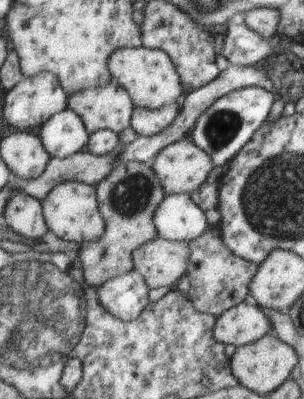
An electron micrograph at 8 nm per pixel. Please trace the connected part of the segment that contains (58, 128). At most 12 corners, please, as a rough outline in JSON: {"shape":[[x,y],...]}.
{"shape":[[72,109],[41,125],[38,138],[50,158],[74,155],[87,131]]}

